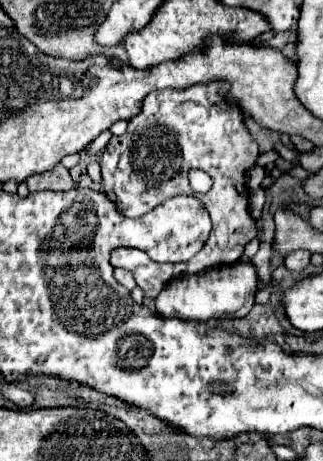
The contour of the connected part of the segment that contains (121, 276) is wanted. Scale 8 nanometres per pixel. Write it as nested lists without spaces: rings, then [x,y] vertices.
[[[115,268],[115,280],[117,280],[121,286],[125,286],[129,292],[135,288],[135,280],[133,280],[131,272],[125,270],[125,268]]]

